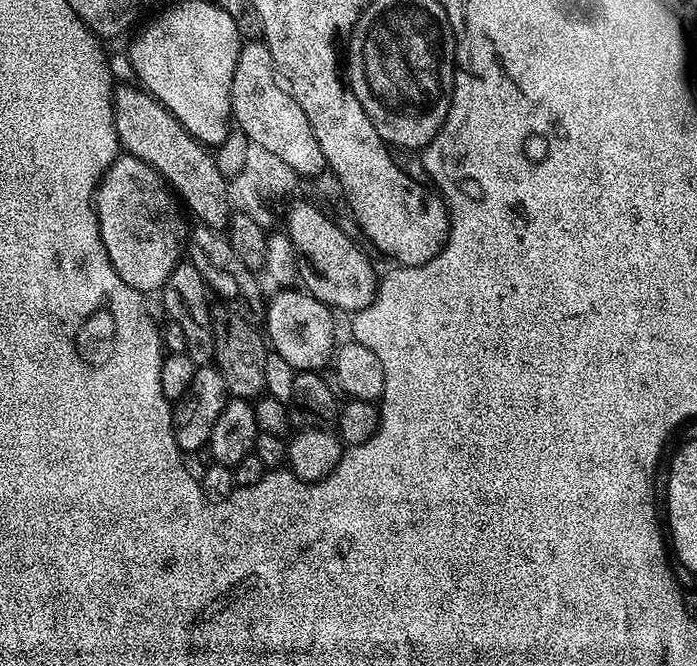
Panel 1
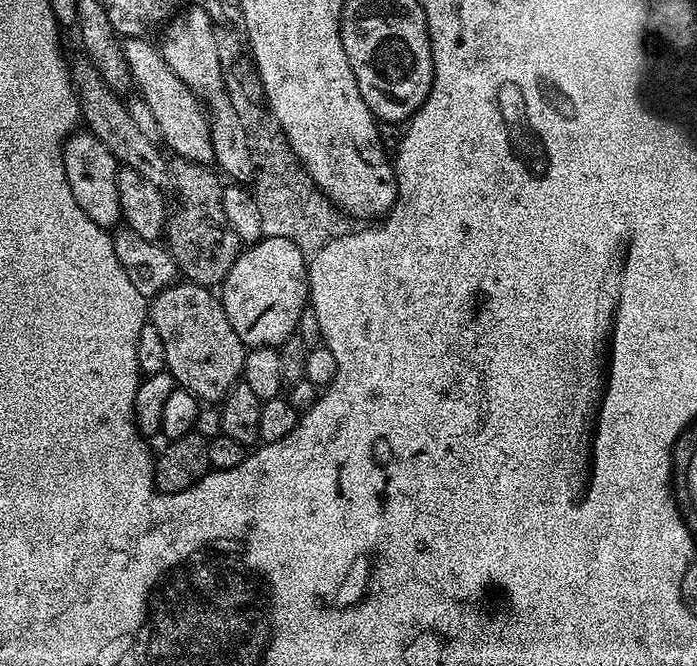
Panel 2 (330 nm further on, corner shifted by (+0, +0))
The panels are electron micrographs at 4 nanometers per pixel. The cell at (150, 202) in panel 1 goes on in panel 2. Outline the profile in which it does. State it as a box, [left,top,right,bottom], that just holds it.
[64,130,122,229]

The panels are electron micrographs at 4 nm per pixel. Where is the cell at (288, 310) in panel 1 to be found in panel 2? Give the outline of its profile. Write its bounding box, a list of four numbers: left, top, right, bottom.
[218,236,310,348]

